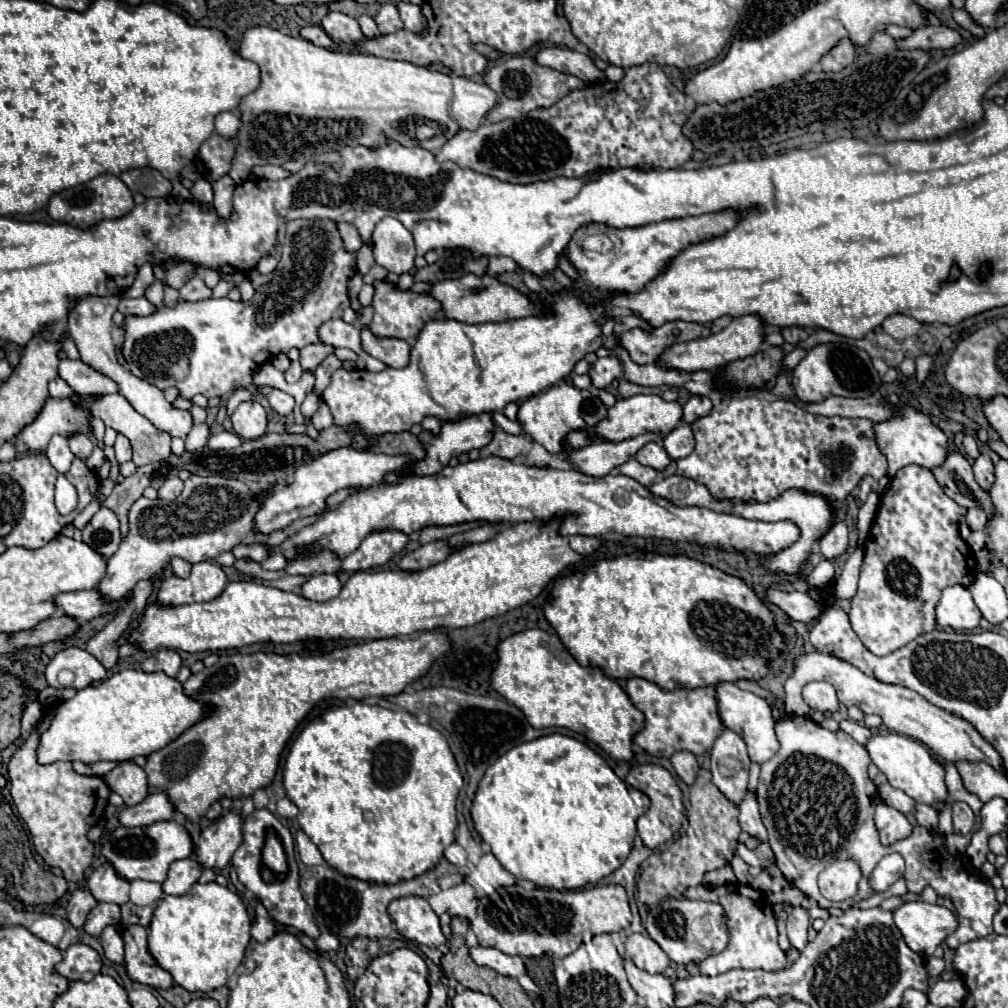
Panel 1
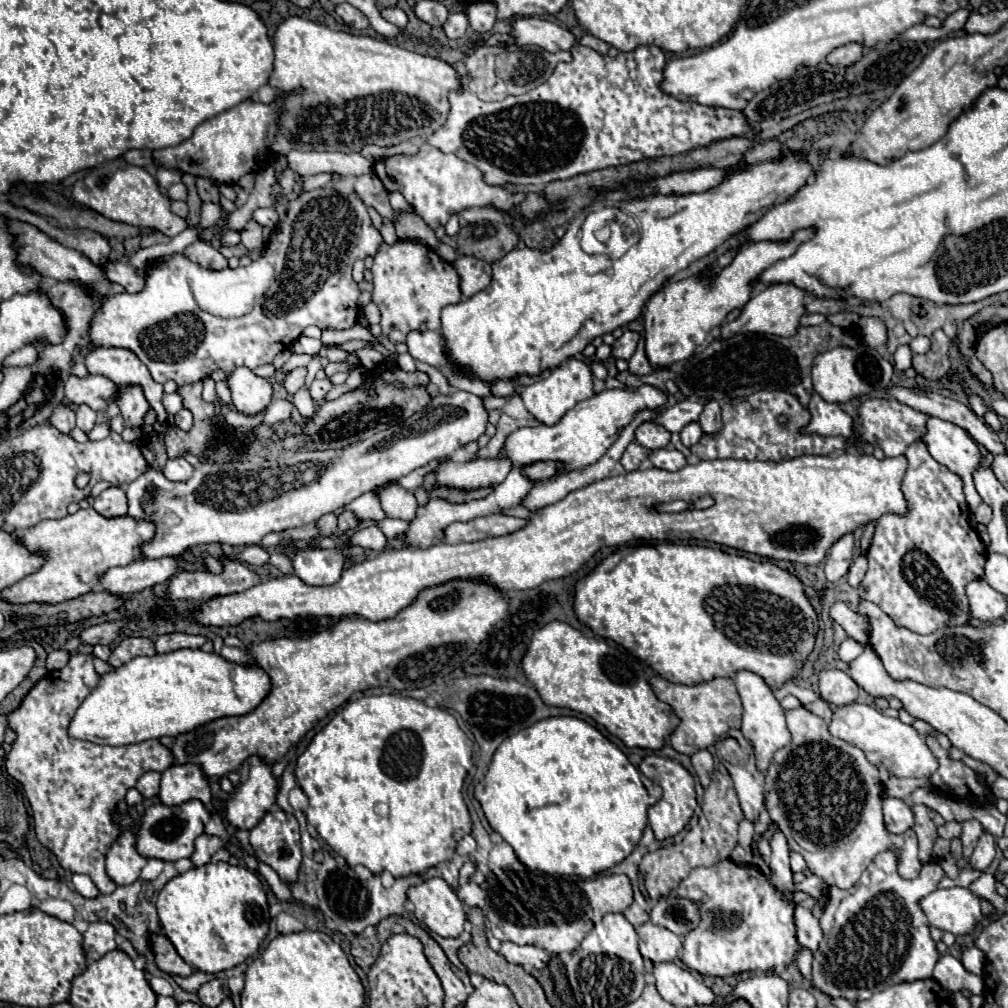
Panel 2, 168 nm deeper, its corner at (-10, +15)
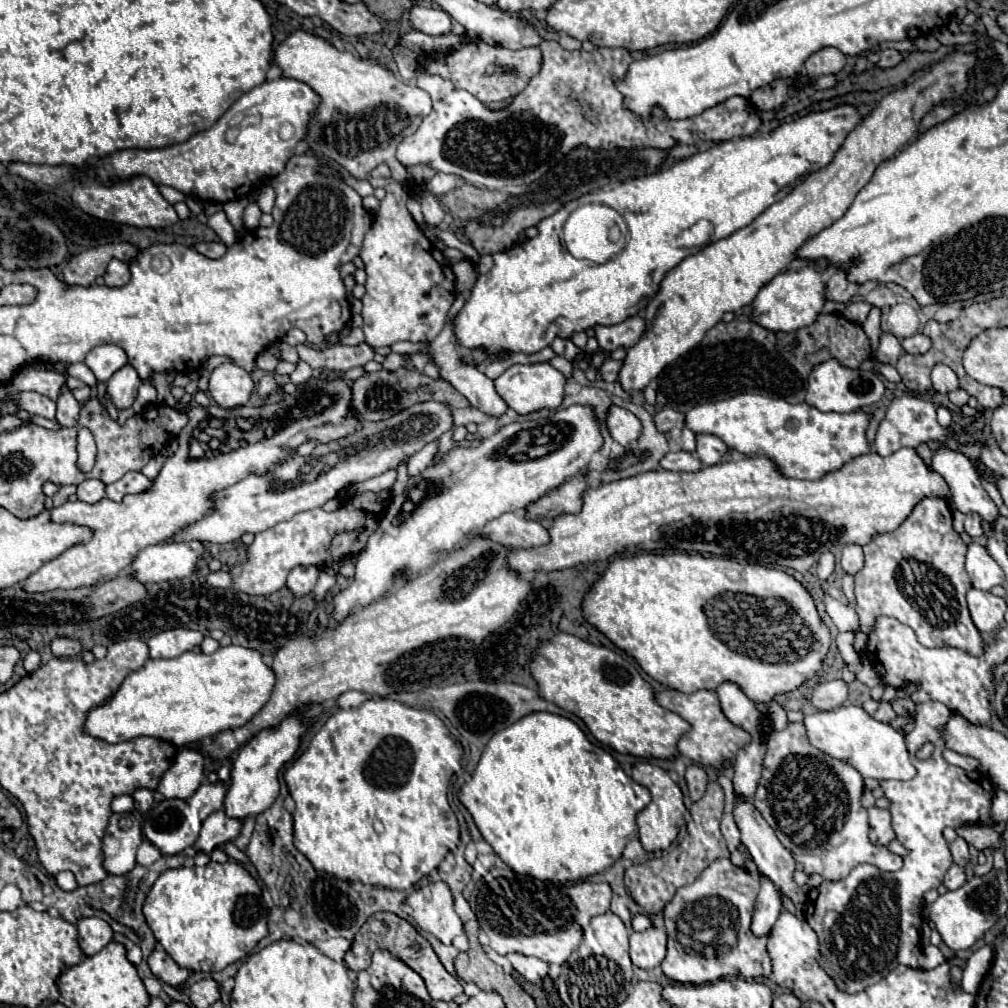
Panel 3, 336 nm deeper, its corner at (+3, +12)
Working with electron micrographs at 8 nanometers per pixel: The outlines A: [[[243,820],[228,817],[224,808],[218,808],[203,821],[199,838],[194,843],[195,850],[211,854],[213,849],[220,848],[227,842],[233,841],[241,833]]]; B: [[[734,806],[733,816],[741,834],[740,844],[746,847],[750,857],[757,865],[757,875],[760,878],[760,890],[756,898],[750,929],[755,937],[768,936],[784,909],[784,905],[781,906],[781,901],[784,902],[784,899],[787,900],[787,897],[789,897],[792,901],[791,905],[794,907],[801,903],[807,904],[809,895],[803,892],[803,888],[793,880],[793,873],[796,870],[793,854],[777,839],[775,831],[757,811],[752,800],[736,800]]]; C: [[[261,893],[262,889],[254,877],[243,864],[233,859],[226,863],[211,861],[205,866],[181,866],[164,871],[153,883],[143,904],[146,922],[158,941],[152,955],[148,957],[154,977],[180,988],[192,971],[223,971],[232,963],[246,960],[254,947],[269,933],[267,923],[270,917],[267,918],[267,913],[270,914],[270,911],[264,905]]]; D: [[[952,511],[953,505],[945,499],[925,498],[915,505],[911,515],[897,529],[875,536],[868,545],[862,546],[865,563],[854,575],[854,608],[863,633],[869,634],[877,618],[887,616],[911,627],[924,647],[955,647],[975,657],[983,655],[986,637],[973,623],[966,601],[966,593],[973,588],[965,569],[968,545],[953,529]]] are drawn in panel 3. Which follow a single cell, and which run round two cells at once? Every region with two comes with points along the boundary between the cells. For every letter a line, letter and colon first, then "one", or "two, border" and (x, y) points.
A: one
B: two, border (759, 876), (766, 876), (778, 888), (783, 899)
C: two, border (158, 944), (180, 966), (191, 971)
D: one

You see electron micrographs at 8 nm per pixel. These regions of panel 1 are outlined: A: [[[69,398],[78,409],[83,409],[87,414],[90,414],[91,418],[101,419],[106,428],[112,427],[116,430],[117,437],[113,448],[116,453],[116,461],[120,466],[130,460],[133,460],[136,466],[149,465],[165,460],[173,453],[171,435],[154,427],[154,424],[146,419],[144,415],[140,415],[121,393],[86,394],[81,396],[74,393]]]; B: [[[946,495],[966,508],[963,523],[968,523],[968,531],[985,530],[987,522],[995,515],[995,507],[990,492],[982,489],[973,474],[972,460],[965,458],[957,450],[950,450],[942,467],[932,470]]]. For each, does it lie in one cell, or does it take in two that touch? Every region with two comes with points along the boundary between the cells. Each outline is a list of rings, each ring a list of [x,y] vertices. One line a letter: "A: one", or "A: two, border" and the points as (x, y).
A: two, border (117, 433), (121, 432), (129, 441), (133, 459)
B: two, border (967, 510), (973, 506), (978, 506), (985, 513), (987, 521)

